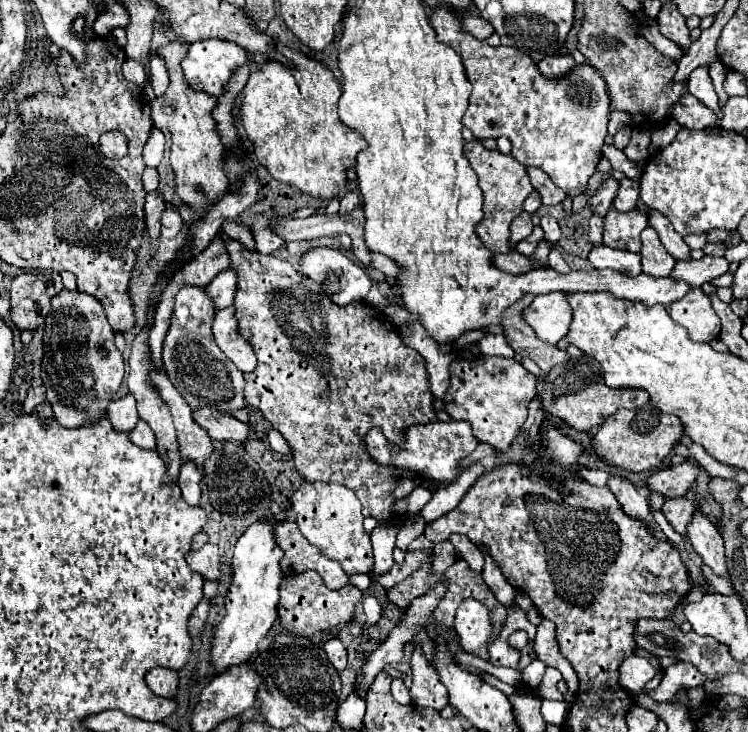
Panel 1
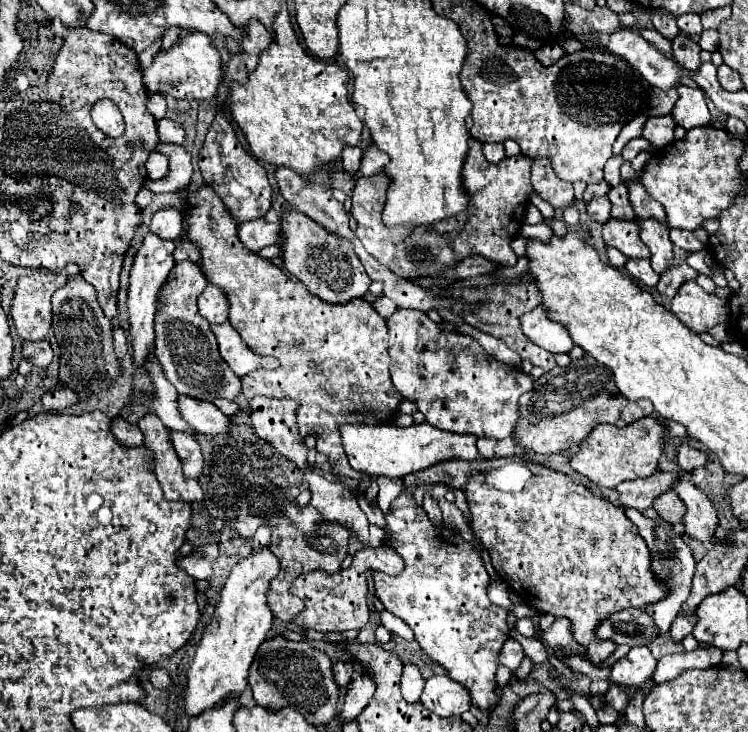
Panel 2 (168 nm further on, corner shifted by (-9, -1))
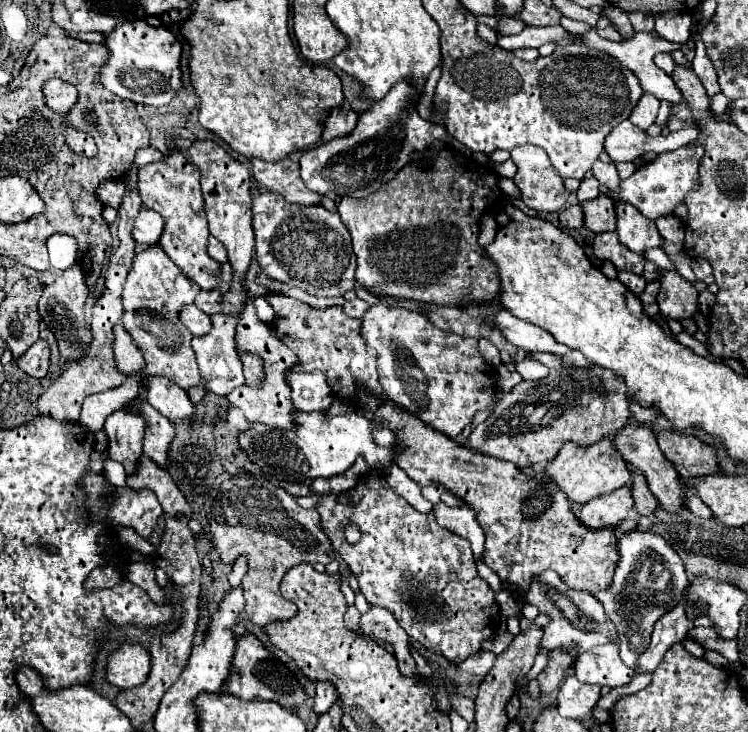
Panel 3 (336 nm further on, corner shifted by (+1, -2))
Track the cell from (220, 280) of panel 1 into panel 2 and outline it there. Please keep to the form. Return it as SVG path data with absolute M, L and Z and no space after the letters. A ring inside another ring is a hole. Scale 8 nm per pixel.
M207 286L199 296L199 314L207 318L209 324L221 324L227 320L227 298L223 298L223 290L217 286Z

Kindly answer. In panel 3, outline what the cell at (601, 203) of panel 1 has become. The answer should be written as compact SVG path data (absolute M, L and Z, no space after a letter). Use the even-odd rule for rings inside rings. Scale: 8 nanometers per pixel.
M573 205L567 207L561 215L559 215L559 223L567 229L581 229L583 227L583 207L581 205Z

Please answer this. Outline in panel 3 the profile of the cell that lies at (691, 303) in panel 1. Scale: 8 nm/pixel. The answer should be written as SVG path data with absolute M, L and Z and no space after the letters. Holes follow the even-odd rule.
M661 271L659 281L661 289L657 295L657 303L663 317L683 321L693 319L699 313L697 305L699 291L687 279L683 279L675 271Z

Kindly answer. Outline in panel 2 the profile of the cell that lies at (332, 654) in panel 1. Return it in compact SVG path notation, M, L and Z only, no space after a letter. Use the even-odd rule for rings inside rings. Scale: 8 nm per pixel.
M339 660L339 662L335 662L335 666L333 666L333 676L335 676L335 682L337 682L337 686L347 686L351 680L353 680L353 664L351 662L343 662L343 660Z

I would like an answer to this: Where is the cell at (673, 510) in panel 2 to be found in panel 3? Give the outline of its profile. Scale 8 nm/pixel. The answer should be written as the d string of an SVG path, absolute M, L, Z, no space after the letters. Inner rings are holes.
M633 473L633 499L635 499L635 511L639 515L653 515L659 507L659 501L655 499L655 495L649 491L645 477L641 473Z

